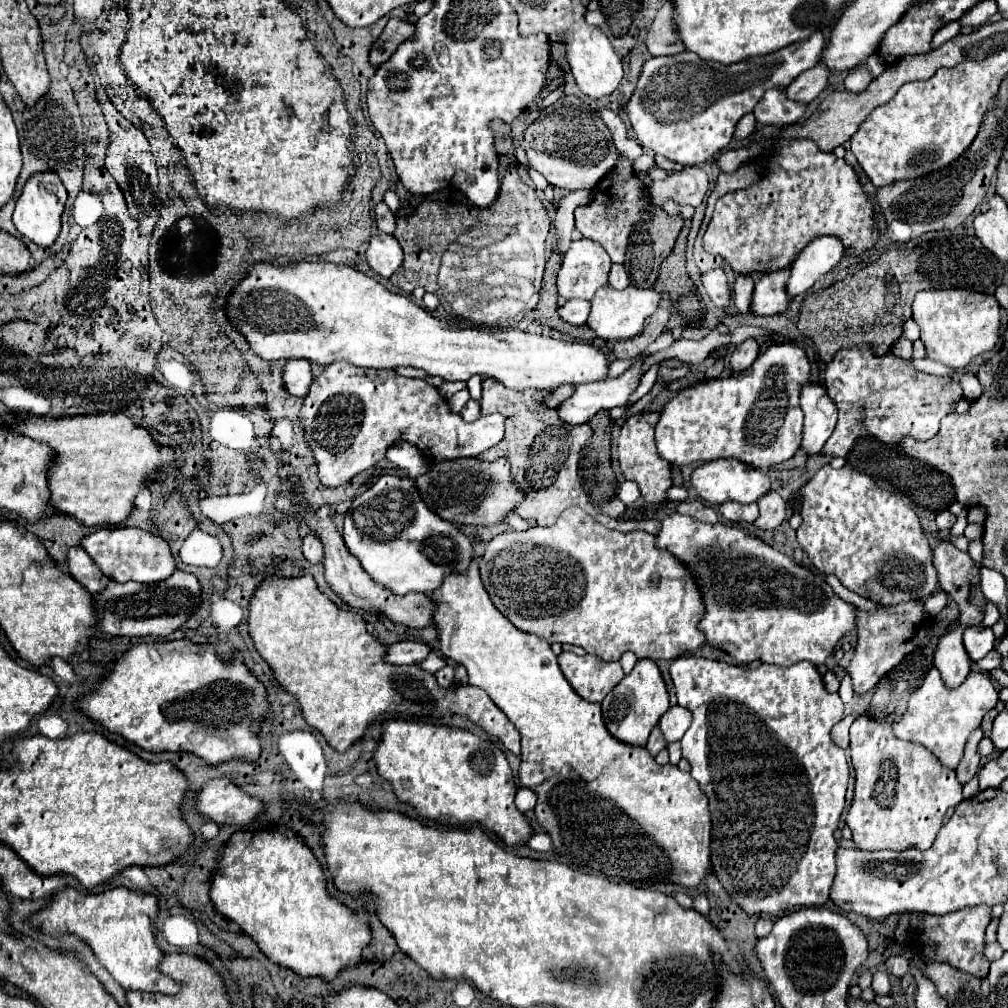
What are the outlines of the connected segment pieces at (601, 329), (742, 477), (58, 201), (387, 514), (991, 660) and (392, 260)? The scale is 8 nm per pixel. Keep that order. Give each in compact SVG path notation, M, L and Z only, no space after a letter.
M604 286L596 292L592 298L592 310L588 318L588 326L596 332L596 336L602 336L606 340L628 340L642 332L644 322L656 312L662 296L654 288L636 288L628 286L624 290L616 290L612 286Z
M728 458L728 460L710 460L710 462L704 462L702 466L698 466L690 478L690 486L704 502L708 502L712 506L728 502L728 500L734 500L740 504L750 504L750 502L756 502L760 496L764 496L770 490L770 478L756 468L750 468L738 460Z
M54 170L34 172L34 176L28 178L28 182L22 188L22 194L16 200L12 220L24 240L32 240L38 246L48 248L60 234L60 218L62 218L64 204L66 204L66 188L60 176Z
M390 474L380 476L376 484L372 484L366 492L354 498L344 518L342 538L344 538L348 552L358 558L360 566L378 584L394 590L394 594L398 596L404 596L408 592L428 594L442 584L444 576L452 572L464 572L468 564L474 560L472 544L458 530L458 526L446 524L446 520L438 520L438 516L434 516L434 512L430 512L426 504L418 500L418 492L414 492L414 484L410 478L400 478L400 476L390 476Z
M992 650L992 652L988 652L988 656L984 656L982 660L978 660L976 664L978 664L978 668L982 668L984 672L990 672L992 668L1000 668L1000 654L998 654L996 650Z
M378 232L368 242L366 260L376 274L390 278L402 264L402 248L392 234Z

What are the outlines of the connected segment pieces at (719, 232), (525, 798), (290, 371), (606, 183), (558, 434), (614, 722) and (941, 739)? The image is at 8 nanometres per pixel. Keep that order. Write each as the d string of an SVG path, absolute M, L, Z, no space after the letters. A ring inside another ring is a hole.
M760 136L754 138L750 146L722 152L716 162L722 172L736 172L742 164L758 164L758 160L764 160L764 164L760 164L760 180L744 190L718 198L712 220L704 232L704 250L722 256L736 274L768 274L774 270L790 268L802 248L820 236L838 236L844 244L844 256L860 256L878 242L880 230L874 224L874 204L864 192L854 166L844 158L838 158L832 152L822 152L812 140L806 138L784 140Z
M520 788L518 792L516 792L516 806L518 806L518 810L520 812L530 812L534 806L536 806L536 794L532 792L532 790L528 790L528 788Z
M286 360L282 368L282 382L286 392L304 398L306 392L310 390L310 380L312 380L312 372L306 360Z
M600 108L596 110L598 116L602 118L602 122L606 124L606 128L610 130L612 134L612 140L614 140L614 146L616 146L616 152L620 154L620 160L616 162L616 166L596 184L594 192L592 192L592 200L586 208L578 208L576 214L576 230L582 232L584 238L590 238L594 242L598 242L608 254L612 260L620 260L620 264L624 264L626 260L626 248L628 248L628 238L632 234L632 230L646 222L650 216L650 198L648 198L648 188L640 182L638 174L634 172L632 168L632 162L644 152L642 146L628 136L626 132L626 124L622 122L622 118L608 110L608 108ZM610 202L616 202L610 206Z
M486 380L484 390L482 390L482 414L504 414L506 416L506 434L504 440L498 442L496 446L488 448L482 452L478 458L480 460L496 460L496 458L506 458L512 464L512 478L520 492L524 492L524 500L518 504L516 514L524 518L530 526L550 526L552 522L558 520L564 508L568 506L580 506L588 514L592 514L594 520L608 528L616 528L622 532L632 532L632 530L642 530L656 534L660 528L660 522L654 518L648 520L614 520L606 514L600 514L590 502L586 492L580 486L578 478L578 460L580 460L580 450L582 446L592 438L592 430L588 424L580 426L570 426L558 418L558 412L554 408L546 408L540 400L546 392L538 390L510 390L496 380Z
M644 658L638 660L634 670L624 676L624 680L604 698L602 702L602 718L608 732L630 746L646 746L652 728L658 724L660 716L670 708L666 684L656 662Z
M930 668L930 672L924 678L924 684L912 692L904 716L892 724L894 736L900 740L922 744L940 760L942 766L954 770L962 760L968 736L980 726L984 714L992 710L996 702L998 702L998 690L994 688L988 674L970 672L964 684L950 690L942 684L940 672L936 668Z

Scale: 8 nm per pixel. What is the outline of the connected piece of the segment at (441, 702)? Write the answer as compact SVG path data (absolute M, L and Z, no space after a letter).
M310 574L298 578L272 576L262 580L262 584L254 590L250 598L248 632L252 636L256 652L268 662L278 684L298 700L304 720L312 728L320 730L326 742L338 752L344 752L350 744L362 738L368 724L378 714L392 712L406 714L412 718L416 716L418 720L426 720L432 724L444 724L450 716L468 716L486 732L496 734L504 742L506 750L520 756L518 730L482 688L458 684L452 688L440 688L434 676L430 672L420 670L418 666L394 666L384 662L384 646L366 630L364 618L352 610L340 610L334 602L330 602L330 598L318 590Z

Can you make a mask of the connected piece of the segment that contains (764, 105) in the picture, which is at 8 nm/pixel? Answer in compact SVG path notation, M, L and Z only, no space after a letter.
M772 88L754 108L754 116L762 124L794 124L806 112L806 104L790 102L784 90Z

